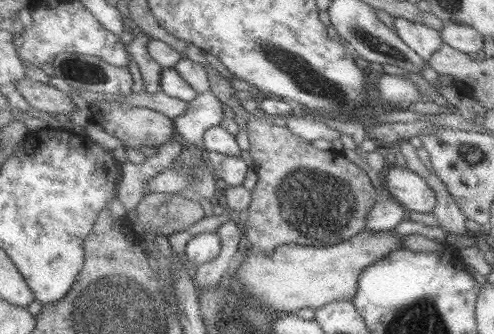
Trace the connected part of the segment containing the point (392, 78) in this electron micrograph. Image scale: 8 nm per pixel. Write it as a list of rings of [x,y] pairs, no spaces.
[[[382,75],[376,84],[381,100],[388,100],[398,105],[411,105],[421,101],[421,93],[409,77],[399,75]]]

